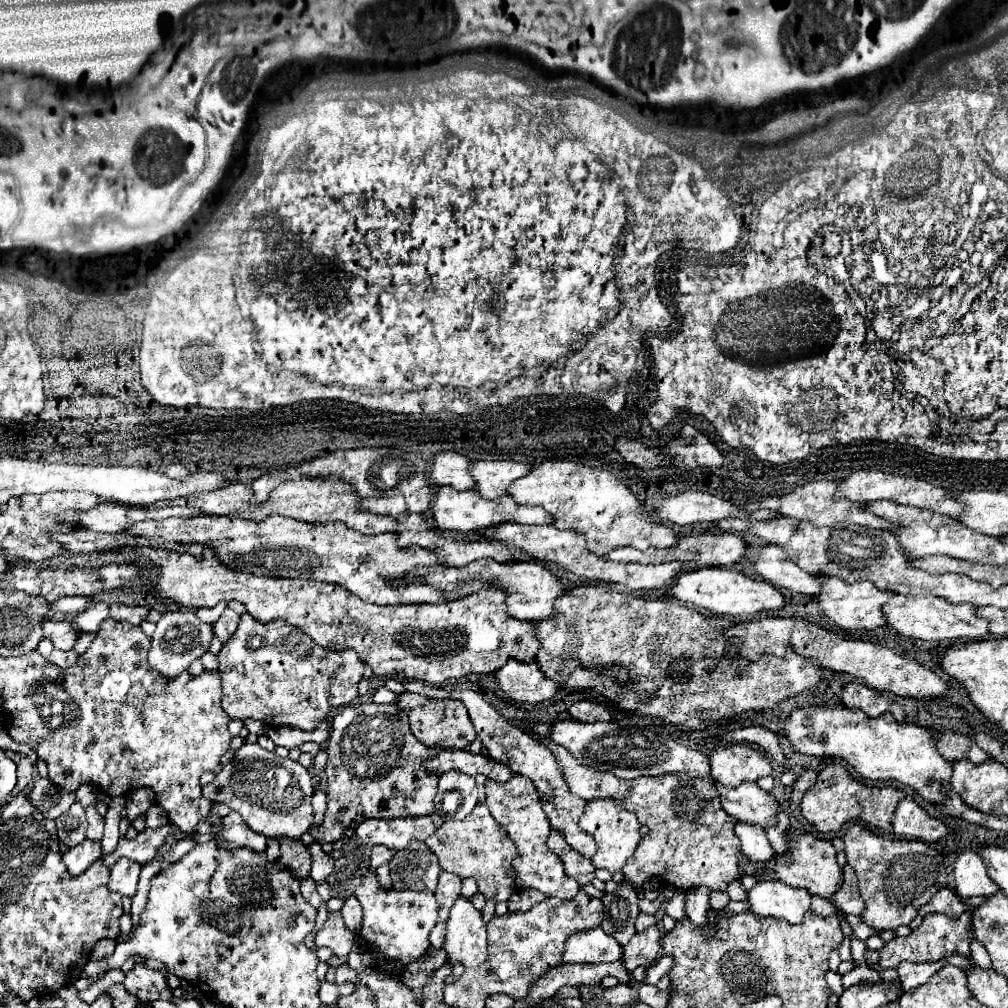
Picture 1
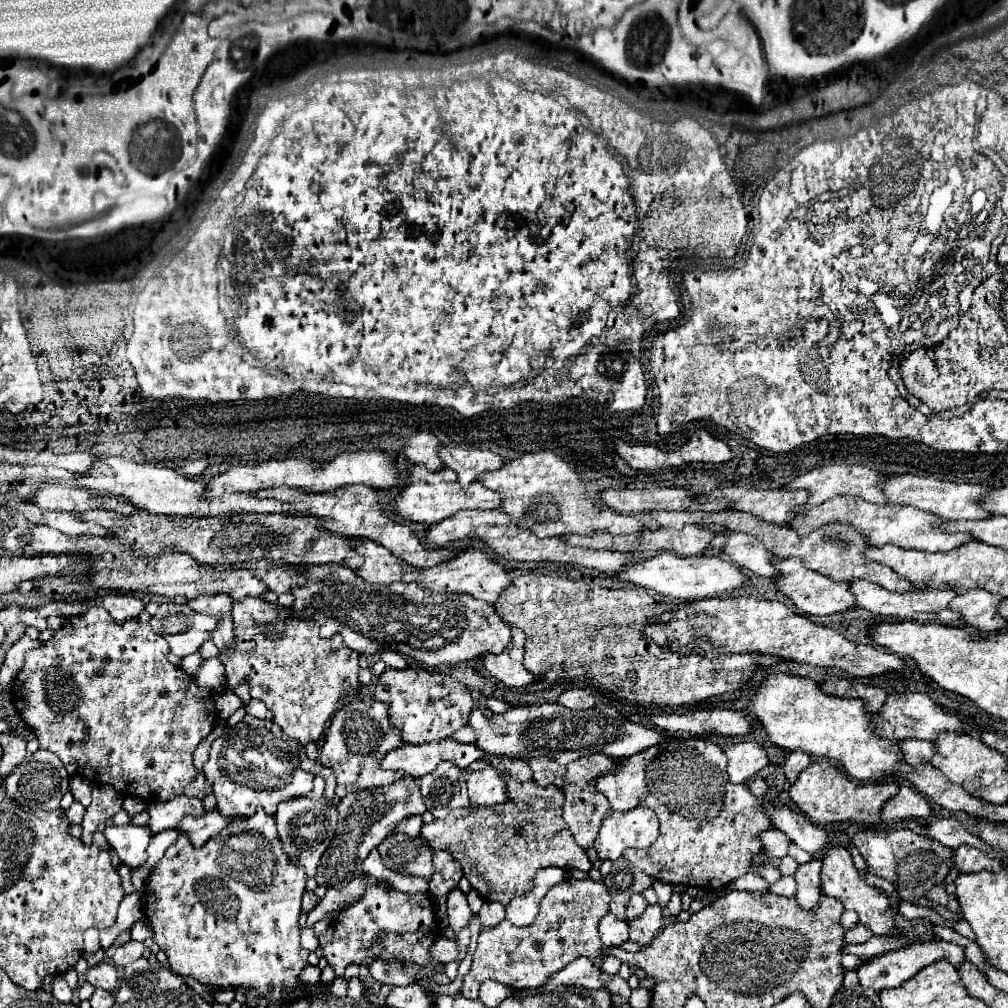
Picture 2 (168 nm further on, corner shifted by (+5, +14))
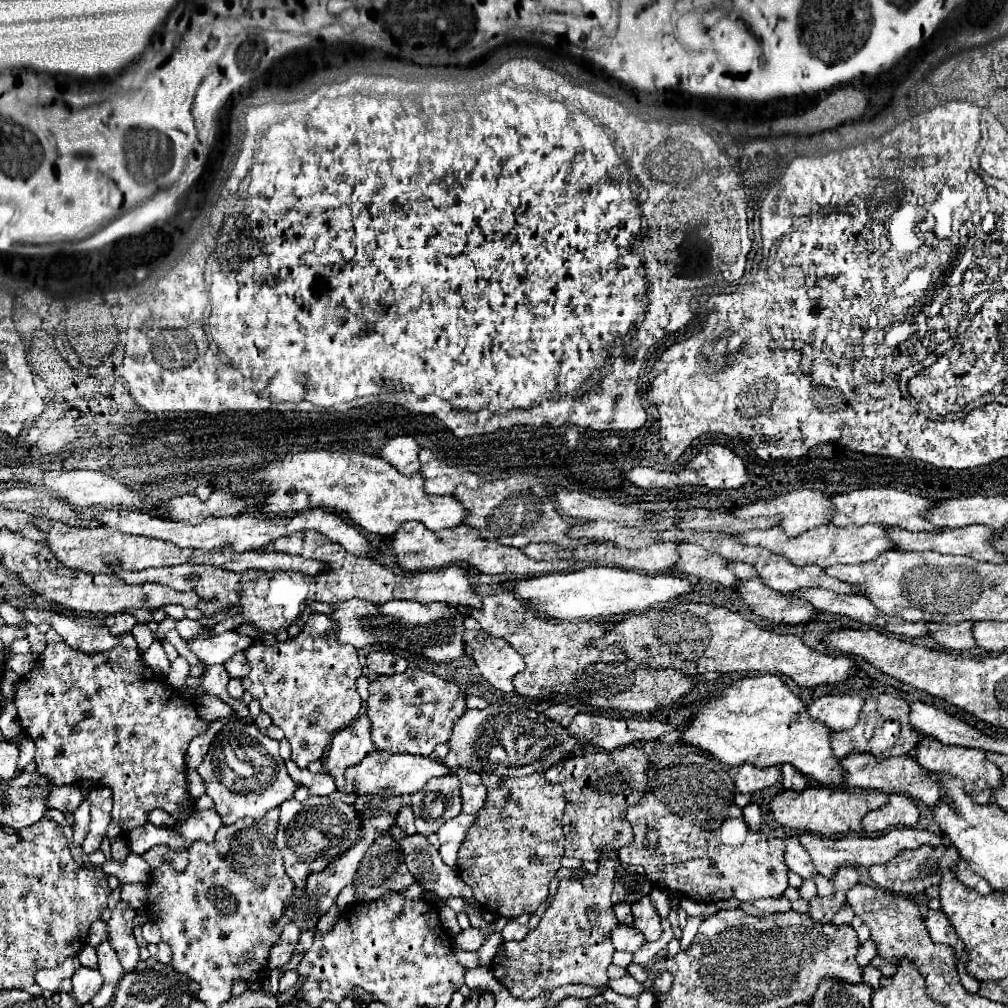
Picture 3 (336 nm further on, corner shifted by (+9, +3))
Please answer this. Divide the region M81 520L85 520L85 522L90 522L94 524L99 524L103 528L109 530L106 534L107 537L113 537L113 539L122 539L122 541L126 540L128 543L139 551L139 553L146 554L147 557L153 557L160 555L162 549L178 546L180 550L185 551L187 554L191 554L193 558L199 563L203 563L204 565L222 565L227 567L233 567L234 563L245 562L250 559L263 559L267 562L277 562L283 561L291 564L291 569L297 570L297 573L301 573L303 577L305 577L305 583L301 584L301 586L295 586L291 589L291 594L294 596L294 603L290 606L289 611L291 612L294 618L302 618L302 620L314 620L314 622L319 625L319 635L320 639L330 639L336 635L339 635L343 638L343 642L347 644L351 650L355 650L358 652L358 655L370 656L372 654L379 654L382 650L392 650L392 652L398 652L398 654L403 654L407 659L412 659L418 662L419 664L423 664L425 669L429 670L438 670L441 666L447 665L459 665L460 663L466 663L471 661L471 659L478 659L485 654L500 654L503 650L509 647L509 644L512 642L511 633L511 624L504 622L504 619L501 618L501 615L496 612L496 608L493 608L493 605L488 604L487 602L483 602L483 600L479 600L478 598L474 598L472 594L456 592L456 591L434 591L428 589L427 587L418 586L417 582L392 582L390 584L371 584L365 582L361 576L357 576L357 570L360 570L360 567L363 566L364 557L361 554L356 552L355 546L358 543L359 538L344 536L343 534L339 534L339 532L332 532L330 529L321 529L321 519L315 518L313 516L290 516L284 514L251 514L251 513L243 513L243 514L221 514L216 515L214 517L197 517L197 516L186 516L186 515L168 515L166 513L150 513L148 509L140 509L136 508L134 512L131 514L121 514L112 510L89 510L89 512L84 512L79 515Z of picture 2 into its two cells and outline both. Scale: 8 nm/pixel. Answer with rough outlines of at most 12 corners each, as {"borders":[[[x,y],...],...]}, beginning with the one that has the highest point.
{"borders":[[[89,510],[147,557],[204,565],[263,559],[357,573],[359,538],[313,516],[197,517]],[[340,564],[291,565],[294,618],[425,669],[500,654],[493,605]]]}

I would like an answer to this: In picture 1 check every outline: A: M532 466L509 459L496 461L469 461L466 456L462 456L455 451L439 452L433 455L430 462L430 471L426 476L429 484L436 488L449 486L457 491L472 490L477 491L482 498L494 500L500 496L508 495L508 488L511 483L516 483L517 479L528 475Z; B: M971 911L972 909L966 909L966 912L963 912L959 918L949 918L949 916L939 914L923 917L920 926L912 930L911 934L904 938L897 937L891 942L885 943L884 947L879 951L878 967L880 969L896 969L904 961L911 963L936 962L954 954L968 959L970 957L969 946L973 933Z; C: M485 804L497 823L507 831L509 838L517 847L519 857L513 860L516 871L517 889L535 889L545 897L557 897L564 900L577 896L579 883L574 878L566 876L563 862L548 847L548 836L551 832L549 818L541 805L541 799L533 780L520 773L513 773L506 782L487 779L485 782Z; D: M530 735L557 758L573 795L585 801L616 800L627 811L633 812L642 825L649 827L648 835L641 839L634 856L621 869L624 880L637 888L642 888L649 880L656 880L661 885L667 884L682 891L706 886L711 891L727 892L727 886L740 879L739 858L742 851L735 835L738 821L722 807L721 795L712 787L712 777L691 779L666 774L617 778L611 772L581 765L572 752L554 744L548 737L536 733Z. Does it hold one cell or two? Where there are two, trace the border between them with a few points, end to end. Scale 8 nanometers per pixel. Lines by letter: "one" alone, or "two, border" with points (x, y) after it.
A: two, border (472, 461), (468, 471), (474, 482), (474, 488)
B: one
C: one
D: one

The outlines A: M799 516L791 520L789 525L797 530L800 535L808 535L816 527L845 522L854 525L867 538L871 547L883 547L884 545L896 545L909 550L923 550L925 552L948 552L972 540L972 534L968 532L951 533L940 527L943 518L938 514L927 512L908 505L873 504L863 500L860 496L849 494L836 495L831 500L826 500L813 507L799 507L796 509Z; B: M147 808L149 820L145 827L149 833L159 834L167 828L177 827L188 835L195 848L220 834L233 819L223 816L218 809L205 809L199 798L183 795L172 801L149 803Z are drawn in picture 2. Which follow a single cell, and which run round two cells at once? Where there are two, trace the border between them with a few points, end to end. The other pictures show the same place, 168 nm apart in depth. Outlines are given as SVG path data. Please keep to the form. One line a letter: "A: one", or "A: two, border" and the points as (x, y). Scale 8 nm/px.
A: one
B: two, border (206, 809), (201, 814), (186, 814), (177, 826)

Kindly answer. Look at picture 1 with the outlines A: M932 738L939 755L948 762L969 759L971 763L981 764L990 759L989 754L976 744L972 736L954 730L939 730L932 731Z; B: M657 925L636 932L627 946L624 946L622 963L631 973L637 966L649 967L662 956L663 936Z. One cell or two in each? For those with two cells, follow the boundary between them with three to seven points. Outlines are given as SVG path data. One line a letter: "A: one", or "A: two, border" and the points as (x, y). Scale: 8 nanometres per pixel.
A: one
B: one

